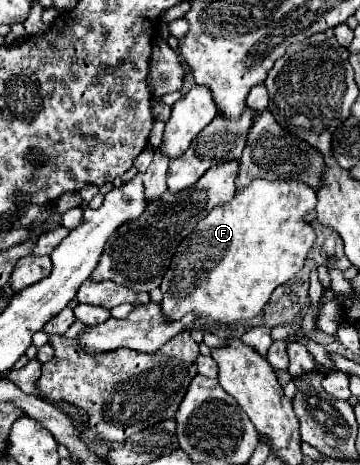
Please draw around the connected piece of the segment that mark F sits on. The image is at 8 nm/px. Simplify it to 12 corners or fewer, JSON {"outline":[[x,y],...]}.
{"outline":[[253,179],[179,243],[161,307],[237,323],[303,269],[317,193]]}

